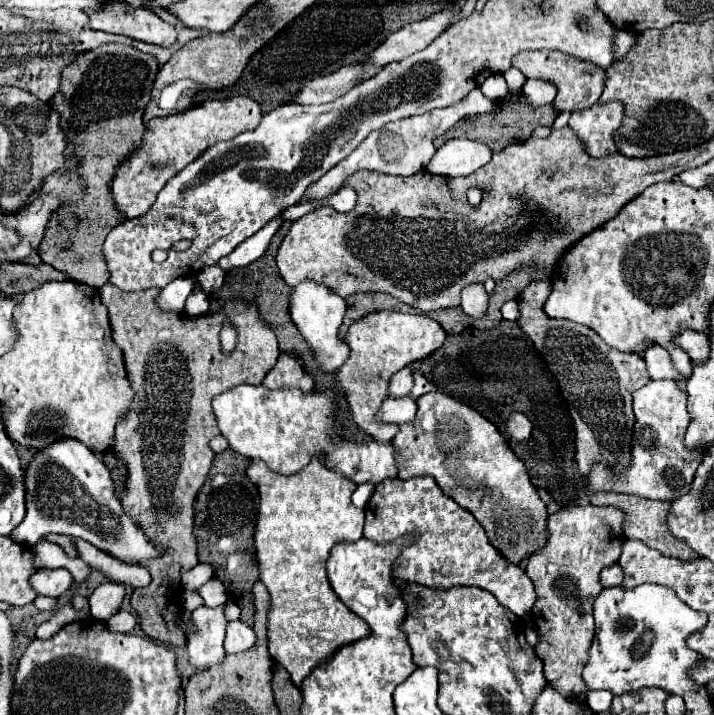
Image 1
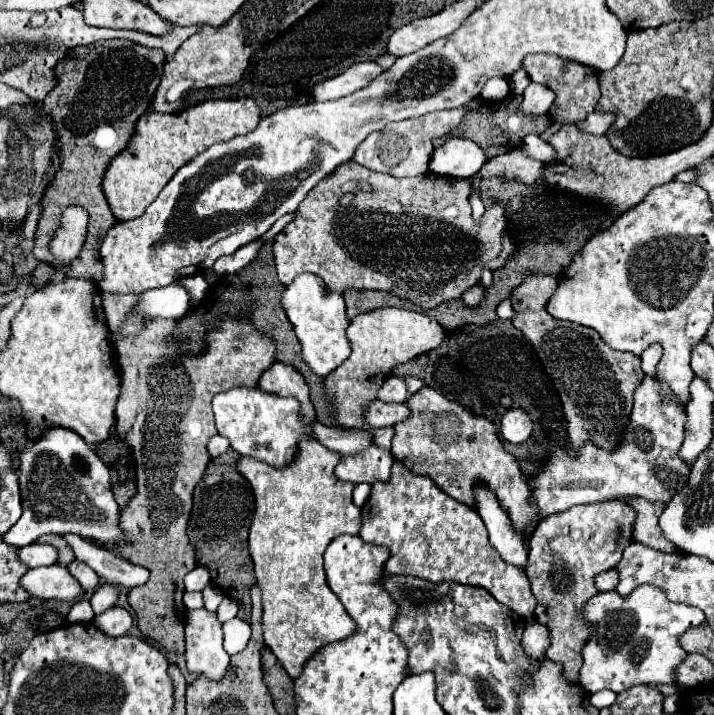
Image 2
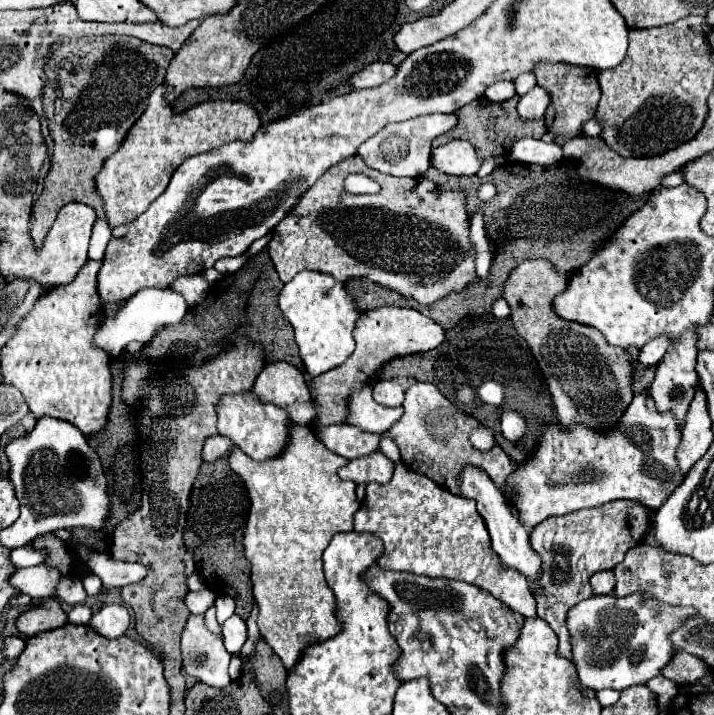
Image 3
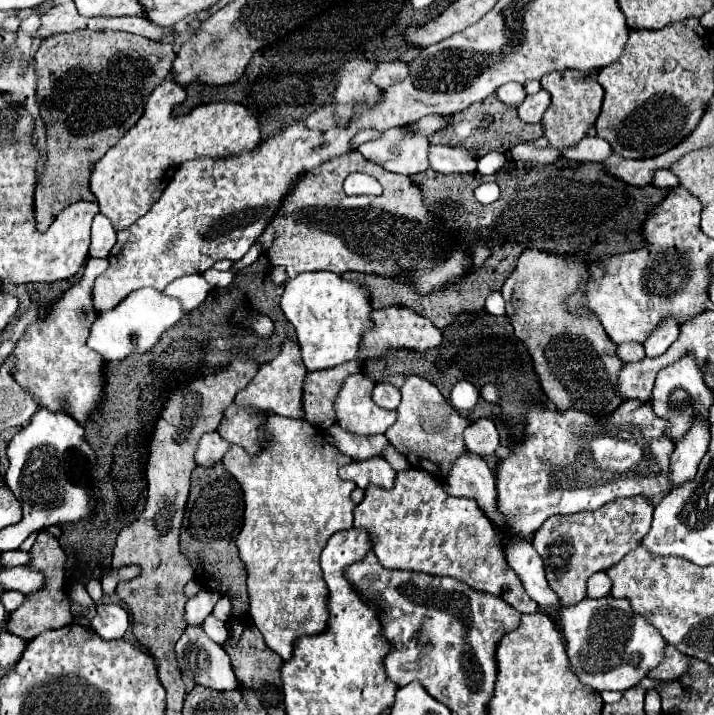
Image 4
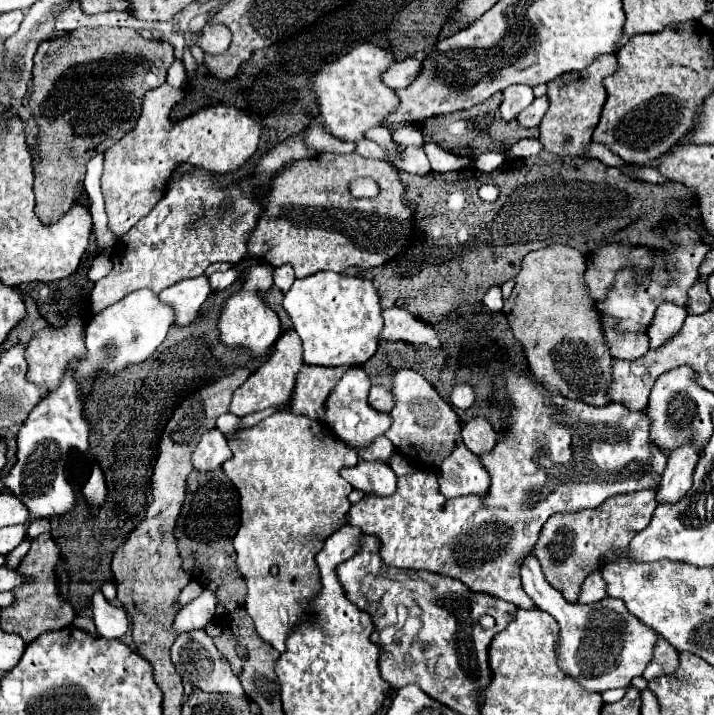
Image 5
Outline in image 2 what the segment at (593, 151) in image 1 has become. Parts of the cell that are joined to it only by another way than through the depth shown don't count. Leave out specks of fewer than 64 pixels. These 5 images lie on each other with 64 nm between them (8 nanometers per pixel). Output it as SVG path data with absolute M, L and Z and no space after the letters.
M592 112L592 114L588 114L588 118L586 118L586 120L578 122L578 128L580 128L582 132L602 136L602 134L604 134L604 132L610 128L610 124L612 124L612 122L614 122L614 116L612 116L612 114Z

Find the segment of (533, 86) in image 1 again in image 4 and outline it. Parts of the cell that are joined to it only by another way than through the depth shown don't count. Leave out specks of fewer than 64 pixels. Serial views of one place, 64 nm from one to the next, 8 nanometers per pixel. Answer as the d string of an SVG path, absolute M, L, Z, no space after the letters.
M540 90L538 94L530 94L524 104L518 108L518 116L526 124L536 124L542 120L542 114L550 106L550 96L546 90Z

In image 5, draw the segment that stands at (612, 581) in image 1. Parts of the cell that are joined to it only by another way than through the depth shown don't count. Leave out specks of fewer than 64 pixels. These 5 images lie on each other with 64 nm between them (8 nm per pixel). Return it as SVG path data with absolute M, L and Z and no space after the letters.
M600 572L590 574L584 580L582 588L580 588L580 600L578 600L578 604L594 604L594 602L602 600L606 596L606 590L604 588L606 588L606 584L602 580L602 574Z

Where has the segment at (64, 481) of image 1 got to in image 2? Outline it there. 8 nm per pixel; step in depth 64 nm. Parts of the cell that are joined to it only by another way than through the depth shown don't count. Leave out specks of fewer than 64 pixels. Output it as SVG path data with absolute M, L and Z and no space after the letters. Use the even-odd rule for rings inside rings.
M50 426L46 428L38 438L32 440L30 448L16 450L14 452L18 460L18 482L20 482L20 496L22 496L22 516L20 520L2 536L6 544L12 546L28 546L36 542L38 536L42 534L78 534L82 538L94 538L102 544L116 544L120 542L120 514L118 506L114 502L112 490L110 490L110 476L106 464L96 456L96 452L84 442L82 436L68 428L60 426ZM76 460L84 464L84 468L76 468Z

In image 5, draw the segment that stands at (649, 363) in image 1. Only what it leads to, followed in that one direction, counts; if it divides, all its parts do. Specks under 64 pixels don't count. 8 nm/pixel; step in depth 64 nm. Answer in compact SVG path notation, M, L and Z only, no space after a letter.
M672 302L660 304L660 308L656 310L656 316L652 318L652 324L648 328L650 348L662 346L666 340L670 340L680 330L686 316L688 316L686 308L680 308L678 304L672 304Z

